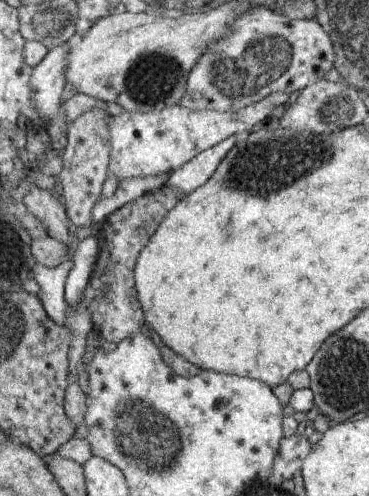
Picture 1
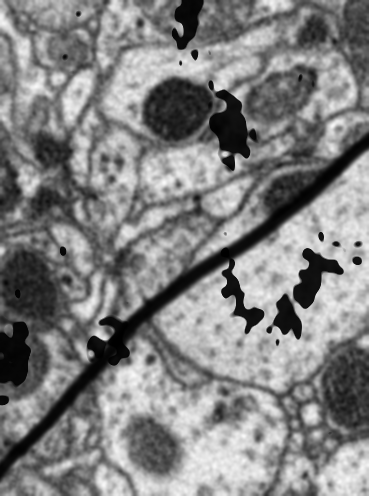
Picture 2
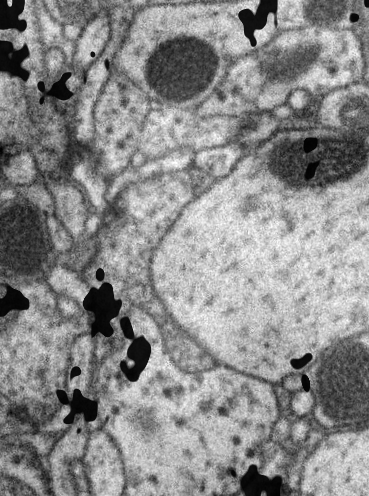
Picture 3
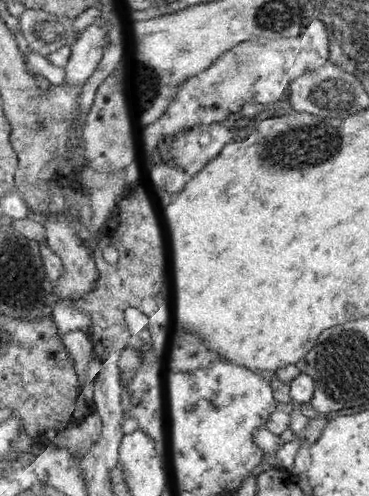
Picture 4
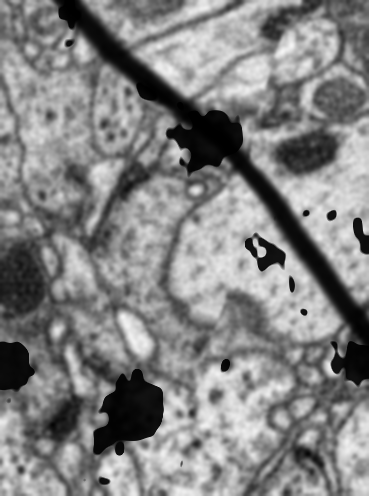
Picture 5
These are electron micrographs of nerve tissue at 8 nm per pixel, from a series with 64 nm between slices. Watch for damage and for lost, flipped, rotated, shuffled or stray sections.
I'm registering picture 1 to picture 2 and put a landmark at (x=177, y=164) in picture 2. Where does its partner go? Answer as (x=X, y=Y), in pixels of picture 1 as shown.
(x=153, y=133)

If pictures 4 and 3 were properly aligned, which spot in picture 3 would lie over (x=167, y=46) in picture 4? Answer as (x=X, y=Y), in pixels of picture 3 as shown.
(x=226, y=29)

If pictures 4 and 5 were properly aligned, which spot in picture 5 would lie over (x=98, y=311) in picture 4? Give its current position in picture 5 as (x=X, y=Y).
(x=90, y=309)

